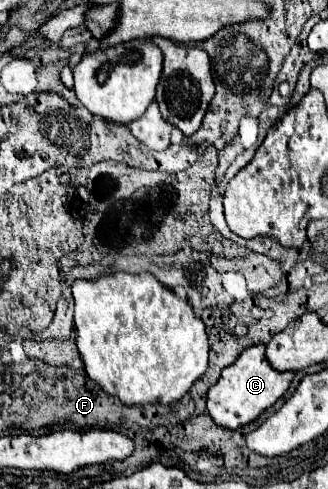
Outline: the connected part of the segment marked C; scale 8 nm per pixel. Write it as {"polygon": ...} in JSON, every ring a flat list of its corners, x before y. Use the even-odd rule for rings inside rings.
{"polygon":[[263,345,247,347,233,365,223,369,219,381,207,391,207,413,213,417,213,421,217,421,217,425,227,429,237,429,241,425,247,425,287,391,293,375,295,375,293,371,285,373,275,371,265,359]]}

